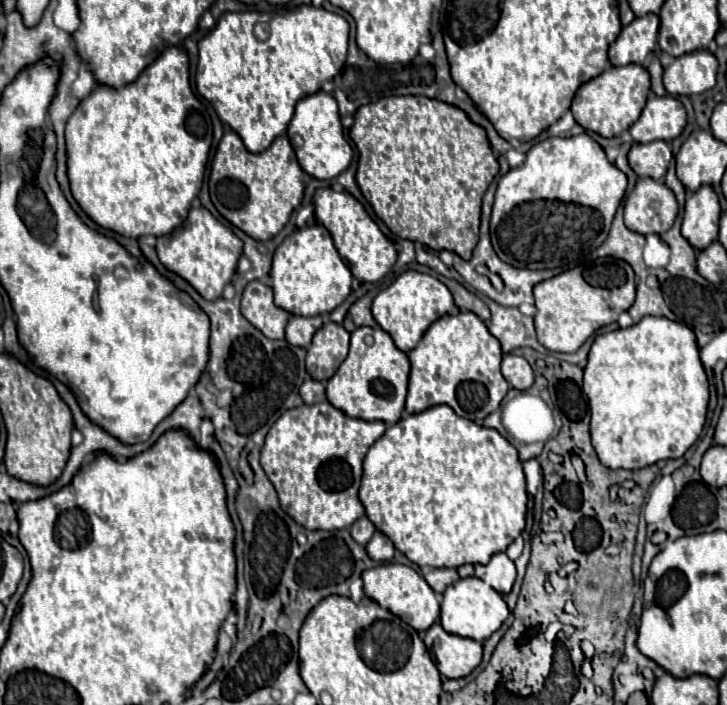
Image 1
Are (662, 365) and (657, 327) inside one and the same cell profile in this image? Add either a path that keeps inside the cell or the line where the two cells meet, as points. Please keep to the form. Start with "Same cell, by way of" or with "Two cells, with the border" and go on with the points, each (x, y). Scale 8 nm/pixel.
Same cell, by way of (667, 355)

